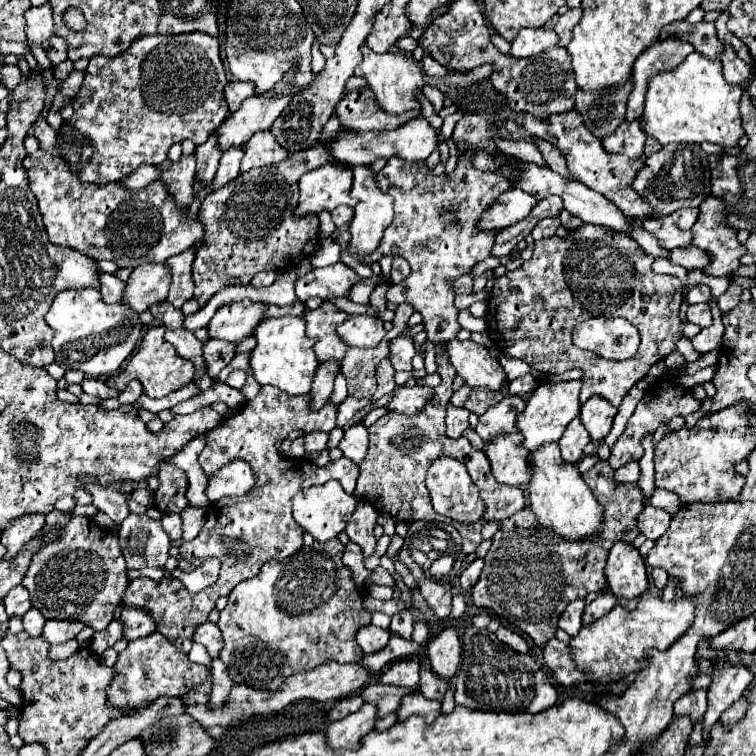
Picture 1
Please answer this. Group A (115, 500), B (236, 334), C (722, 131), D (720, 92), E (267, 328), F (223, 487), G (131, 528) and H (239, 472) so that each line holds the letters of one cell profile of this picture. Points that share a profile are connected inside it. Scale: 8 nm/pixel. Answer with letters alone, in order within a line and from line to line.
A
B
C D
E
F H
G

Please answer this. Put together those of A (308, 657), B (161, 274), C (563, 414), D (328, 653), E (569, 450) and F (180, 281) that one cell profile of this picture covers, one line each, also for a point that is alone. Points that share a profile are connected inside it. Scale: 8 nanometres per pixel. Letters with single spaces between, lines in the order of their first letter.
A D
B
C
E
F

